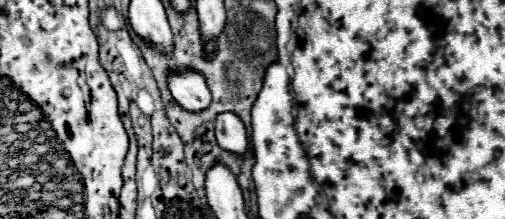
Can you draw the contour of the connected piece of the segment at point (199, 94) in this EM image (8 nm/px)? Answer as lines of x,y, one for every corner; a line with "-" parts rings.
186,71
184,75
172,73
168,87
176,103
190,113
200,113
208,109
212,101
212,95
204,83
204,77
196,71

